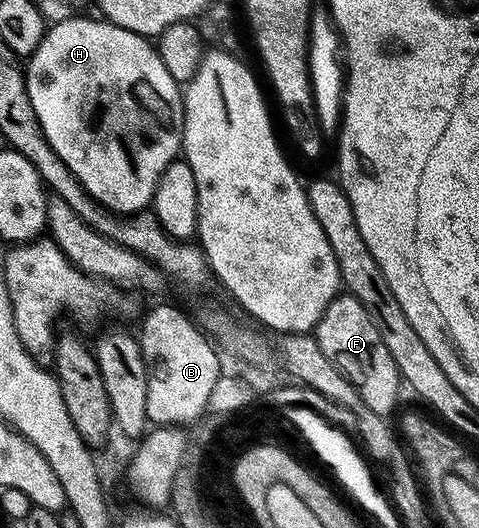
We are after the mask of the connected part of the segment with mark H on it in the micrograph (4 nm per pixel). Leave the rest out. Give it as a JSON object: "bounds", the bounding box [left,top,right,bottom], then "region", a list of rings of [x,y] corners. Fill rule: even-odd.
{"bounds":[24,16,183,216],"region":[[[97,16],[94,18],[65,18],[62,22],[55,23],[53,27],[50,25],[44,31],[38,46],[28,56],[24,71],[27,96],[31,96],[31,105],[35,107],[35,116],[39,116],[39,124],[43,127],[48,143],[55,149],[59,158],[67,164],[68,170],[85,186],[85,191],[95,201],[100,202],[115,214],[128,216],[146,209],[153,201],[159,176],[167,168],[167,164],[178,161],[179,155],[182,153],[183,141],[183,90],[179,83],[173,79],[171,72],[167,72],[167,67],[164,66],[163,60],[157,54],[156,45],[141,34],[131,32],[127,28],[119,28],[113,22],[104,21]]]}

